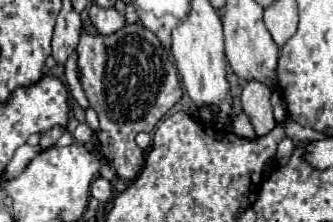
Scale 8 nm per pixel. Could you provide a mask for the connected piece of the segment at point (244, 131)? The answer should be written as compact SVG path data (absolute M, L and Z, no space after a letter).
M243 112L233 118L233 132L241 138L255 138L255 130L253 130L247 114L243 114Z

